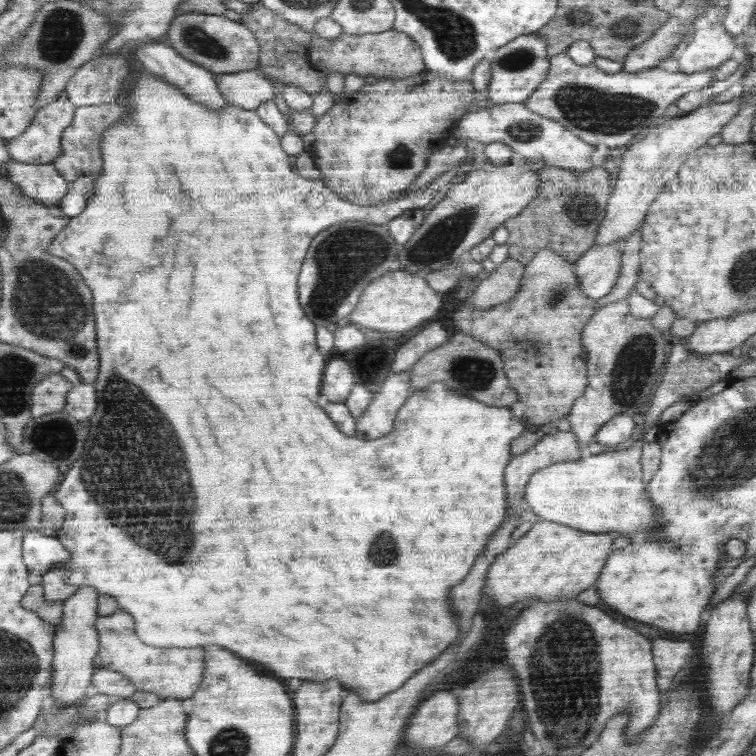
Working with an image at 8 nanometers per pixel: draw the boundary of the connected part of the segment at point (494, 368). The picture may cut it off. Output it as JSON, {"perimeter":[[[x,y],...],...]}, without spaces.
{"perimeter":[[[464,332],[455,333],[448,342],[427,352],[410,370],[410,390],[414,393],[434,382],[442,382],[450,392],[470,396],[486,406],[508,408],[518,400],[518,394],[510,388],[510,382],[502,370],[502,359],[494,348],[482,344],[480,340]]]}

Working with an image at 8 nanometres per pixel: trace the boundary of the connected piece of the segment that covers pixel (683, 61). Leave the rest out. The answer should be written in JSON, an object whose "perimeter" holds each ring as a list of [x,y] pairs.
{"perimeter":[[[721,23],[697,29],[692,40],[678,54],[678,72],[692,74],[716,69],[730,60],[739,47],[740,38],[730,36]]]}

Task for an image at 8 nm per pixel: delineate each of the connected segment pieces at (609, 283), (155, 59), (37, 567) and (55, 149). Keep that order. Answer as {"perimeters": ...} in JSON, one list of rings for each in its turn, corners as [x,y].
{"perimeters":[[[[614,241],[608,245],[593,245],[574,262],[578,281],[582,283],[582,290],[587,298],[603,298],[616,287],[616,280],[620,278],[620,270],[622,270],[622,252],[623,243],[620,241]]],[[[149,39],[148,42],[142,40],[142,43],[134,50],[134,58],[142,63],[147,74],[166,80],[166,83],[176,86],[178,90],[182,90],[190,100],[206,106],[212,112],[218,112],[218,110],[224,108],[226,100],[220,94],[215,73],[190,60],[186,60],[186,58],[182,58],[174,48],[166,45],[166,43],[159,42],[158,39],[149,42]]],[[[38,531],[25,536],[24,561],[30,567],[30,574],[43,575],[55,566],[66,564],[69,558],[70,550],[56,536],[46,536]]],[[[62,92],[54,102],[42,106],[37,110],[34,120],[30,121],[30,129],[7,144],[12,159],[17,162],[32,165],[48,165],[54,163],[61,155],[60,138],[64,129],[72,122],[75,106],[68,100],[68,96]]]]}

